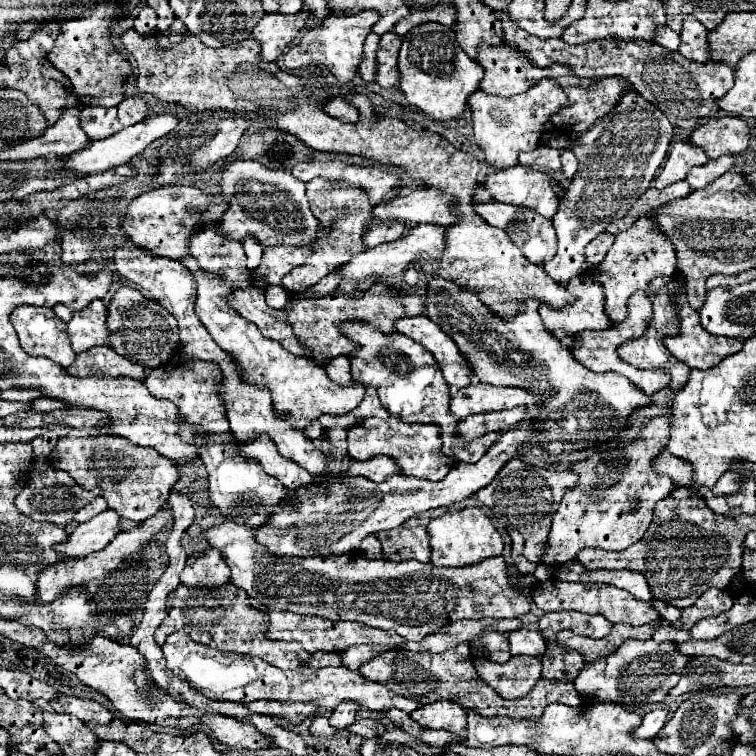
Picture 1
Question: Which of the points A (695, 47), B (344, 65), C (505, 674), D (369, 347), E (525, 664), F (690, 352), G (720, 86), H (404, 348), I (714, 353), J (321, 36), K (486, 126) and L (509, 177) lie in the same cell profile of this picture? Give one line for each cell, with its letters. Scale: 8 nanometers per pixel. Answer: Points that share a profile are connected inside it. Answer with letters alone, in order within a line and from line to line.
A
B J
C E
D H
F I
G
K
L

